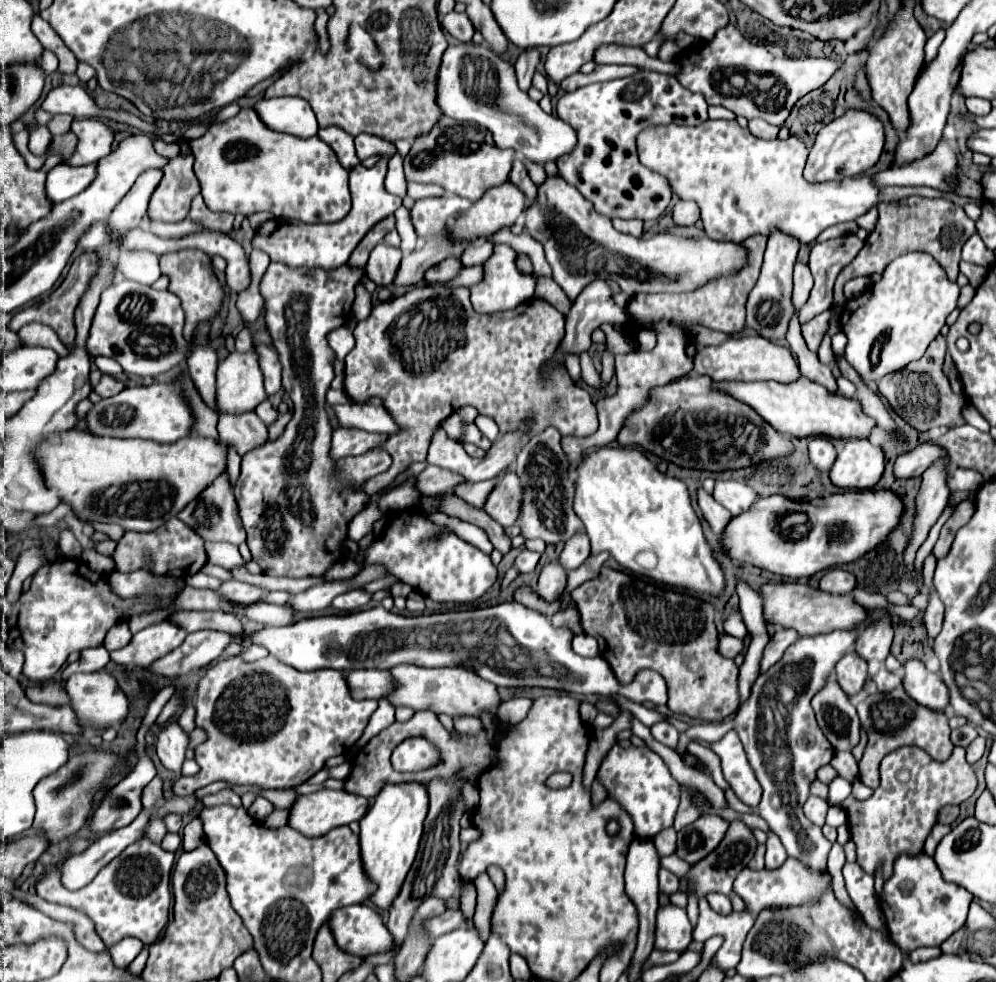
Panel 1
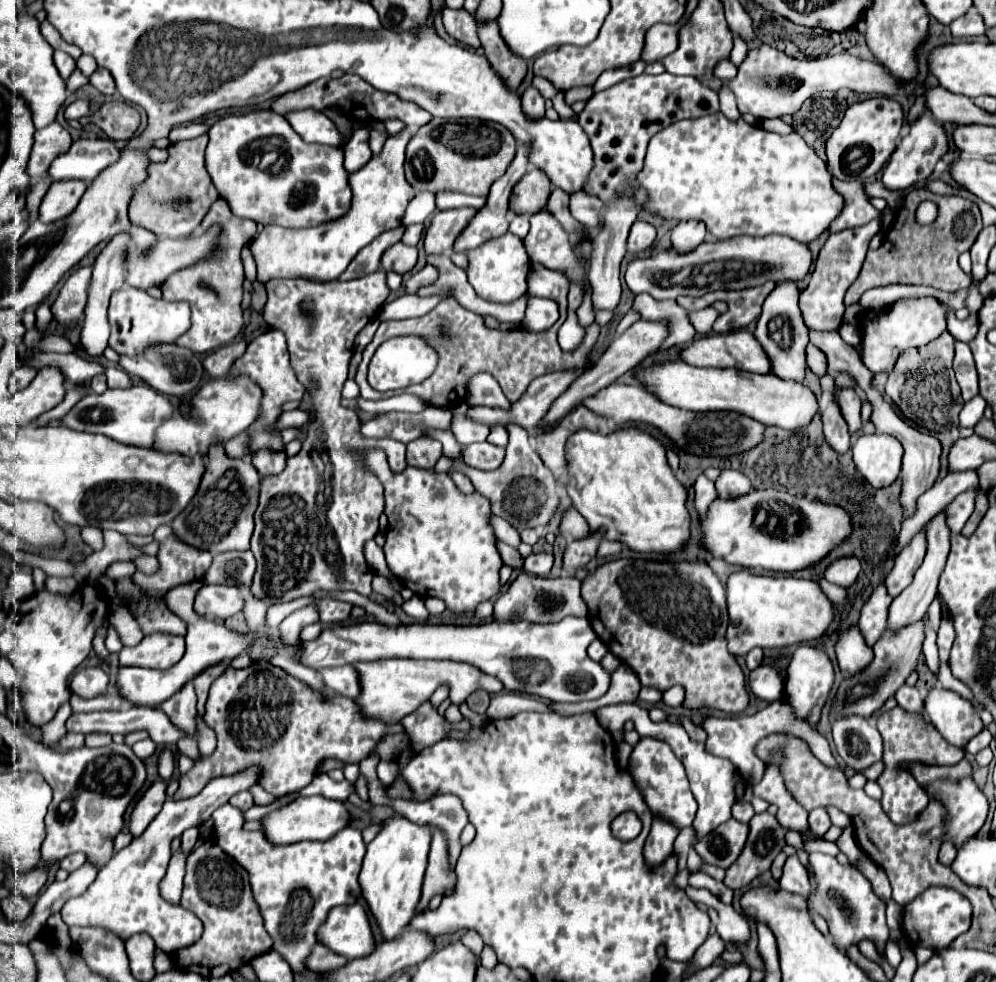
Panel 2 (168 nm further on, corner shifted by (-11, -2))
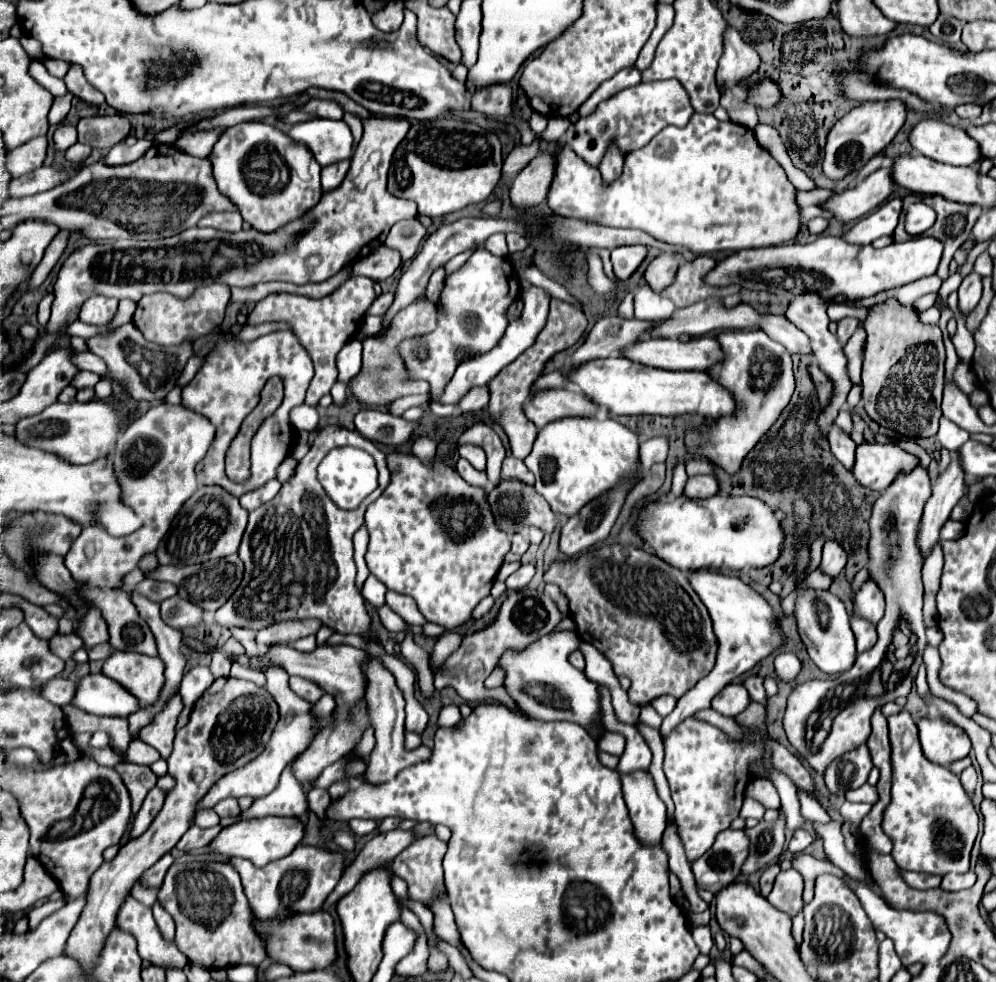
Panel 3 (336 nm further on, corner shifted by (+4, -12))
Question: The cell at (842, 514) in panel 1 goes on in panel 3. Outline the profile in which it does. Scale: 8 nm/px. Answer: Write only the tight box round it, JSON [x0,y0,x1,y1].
[638,496,784,572]

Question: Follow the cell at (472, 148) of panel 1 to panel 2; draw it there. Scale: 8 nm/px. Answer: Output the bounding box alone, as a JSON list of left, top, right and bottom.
[405,118,515,196]

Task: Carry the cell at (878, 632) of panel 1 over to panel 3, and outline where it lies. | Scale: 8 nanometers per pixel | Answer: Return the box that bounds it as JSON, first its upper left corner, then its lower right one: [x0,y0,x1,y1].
[916,454,966,560]

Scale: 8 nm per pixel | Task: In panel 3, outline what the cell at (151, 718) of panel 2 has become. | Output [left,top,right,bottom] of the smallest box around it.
[138,696,184,760]

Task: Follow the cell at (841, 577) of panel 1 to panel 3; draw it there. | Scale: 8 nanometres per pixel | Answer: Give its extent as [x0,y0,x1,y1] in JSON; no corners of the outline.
[820,540,846,578]

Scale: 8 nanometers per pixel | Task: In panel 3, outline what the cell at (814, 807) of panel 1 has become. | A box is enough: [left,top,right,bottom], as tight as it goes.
[790,830,812,854]

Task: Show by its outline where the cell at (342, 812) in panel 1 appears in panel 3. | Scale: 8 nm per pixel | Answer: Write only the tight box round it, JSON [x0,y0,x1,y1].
[212,816,306,866]

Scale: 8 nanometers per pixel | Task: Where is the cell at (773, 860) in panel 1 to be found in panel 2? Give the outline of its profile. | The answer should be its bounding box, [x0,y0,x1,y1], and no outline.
[779,856,809,896]

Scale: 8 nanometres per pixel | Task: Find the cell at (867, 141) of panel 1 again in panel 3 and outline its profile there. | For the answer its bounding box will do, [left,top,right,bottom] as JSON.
[822,100,906,180]

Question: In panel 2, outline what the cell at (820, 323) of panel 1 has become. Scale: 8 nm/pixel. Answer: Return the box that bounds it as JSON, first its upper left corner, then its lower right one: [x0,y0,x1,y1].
[807,344,827,378]

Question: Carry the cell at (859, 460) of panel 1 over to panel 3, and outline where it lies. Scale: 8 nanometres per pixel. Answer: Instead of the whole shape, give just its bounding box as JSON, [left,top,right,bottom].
[852,442,918,492]

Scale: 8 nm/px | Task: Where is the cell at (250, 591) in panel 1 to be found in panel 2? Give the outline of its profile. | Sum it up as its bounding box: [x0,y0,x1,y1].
[193,586,243,620]

